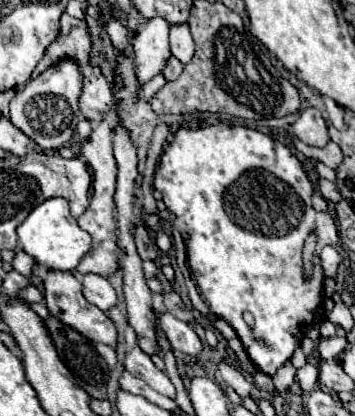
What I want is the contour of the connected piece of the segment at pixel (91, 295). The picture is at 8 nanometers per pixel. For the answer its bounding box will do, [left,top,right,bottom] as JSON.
[83,275,117,311]

